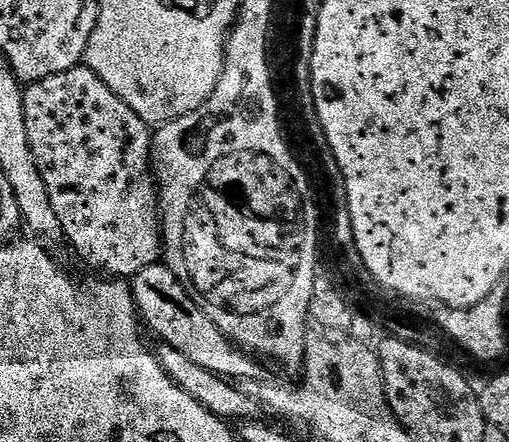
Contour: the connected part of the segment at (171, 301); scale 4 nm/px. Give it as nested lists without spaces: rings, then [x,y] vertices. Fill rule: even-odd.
[[[152,264],[146,270],[140,271],[133,279],[132,289],[143,323],[147,327],[149,325],[170,347],[182,351],[194,364],[232,382],[265,379],[266,372],[260,365],[263,363],[240,345],[233,344],[228,336],[218,330],[217,324],[201,310],[200,305],[189,295],[166,264]]]

